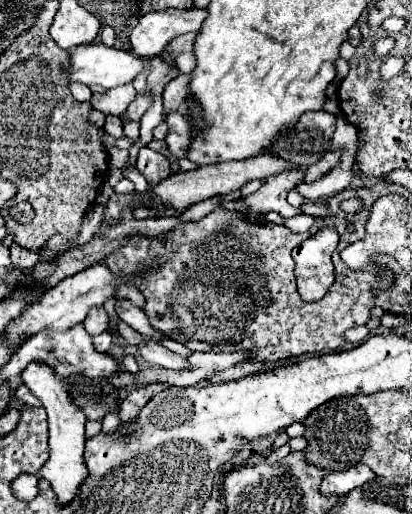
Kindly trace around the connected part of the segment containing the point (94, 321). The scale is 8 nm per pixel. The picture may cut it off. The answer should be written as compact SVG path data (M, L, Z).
M97 306L95 310L89 310L87 318L83 320L83 326L85 326L85 330L89 334L101 334L101 332L105 332L107 326L109 326L109 316L107 316L105 308Z

